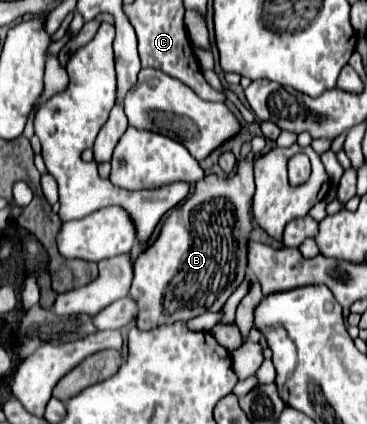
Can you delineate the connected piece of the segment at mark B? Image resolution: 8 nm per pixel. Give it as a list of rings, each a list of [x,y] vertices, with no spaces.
[[[253,156],[239,162],[239,170],[231,180],[219,178],[215,174],[195,184],[191,196],[183,202],[183,206],[173,208],[165,218],[165,232],[143,250],[135,262],[135,278],[129,290],[129,296],[137,300],[137,328],[151,330],[157,326],[185,322],[203,312],[217,312],[221,304],[233,294],[233,290],[243,282],[247,274],[247,238],[253,228],[251,218],[251,198],[255,192],[253,184]]]

